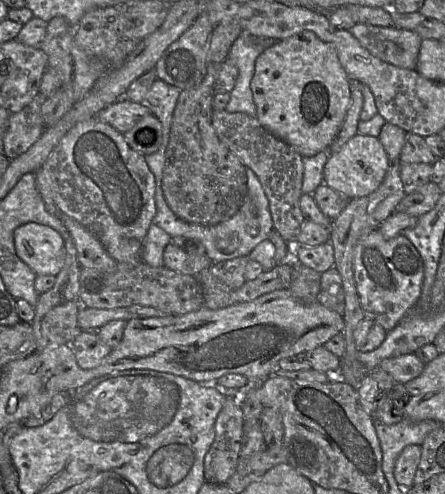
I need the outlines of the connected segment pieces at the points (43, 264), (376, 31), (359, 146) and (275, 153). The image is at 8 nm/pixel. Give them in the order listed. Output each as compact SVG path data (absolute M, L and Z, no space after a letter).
M23 224L14 231L14 245L19 258L37 275L56 276L64 265L64 240L51 227Z
M356 24L350 32L364 48L383 62L415 70L422 42L416 31L394 26Z
M357 134L338 151L330 152L323 170L323 184L350 200L372 194L382 184L389 167L388 155L378 137Z
M213 110L212 125L219 139L258 176L269 201L273 230L287 243L296 240L305 220L299 203L303 194L303 156L246 113Z

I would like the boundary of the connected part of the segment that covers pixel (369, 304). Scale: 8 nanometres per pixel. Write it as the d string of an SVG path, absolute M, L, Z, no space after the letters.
M378 229L355 246L353 272L366 318L381 325L388 332L417 301L424 278L424 265L420 253L405 236L386 239Z

